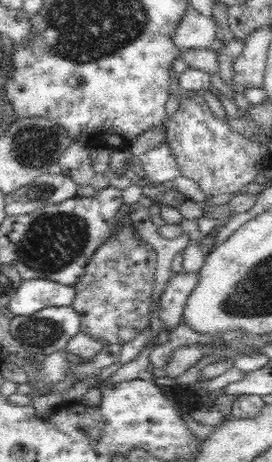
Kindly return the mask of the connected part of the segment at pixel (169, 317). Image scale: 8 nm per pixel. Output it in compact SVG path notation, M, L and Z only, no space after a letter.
M199 272L178 273L165 287L162 294L160 319L162 326L172 332L183 319L183 309L188 296L198 285Z

